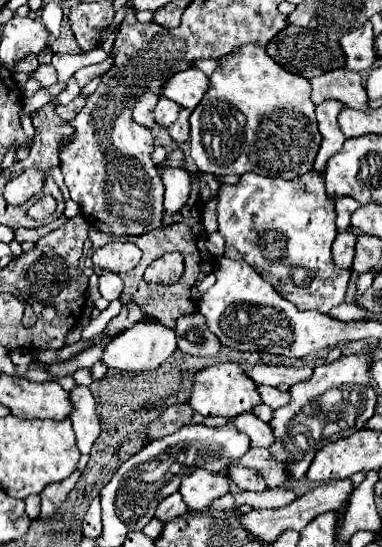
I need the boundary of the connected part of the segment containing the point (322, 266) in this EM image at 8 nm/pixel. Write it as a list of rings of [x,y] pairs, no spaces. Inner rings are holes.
[[[308,171],[306,175],[284,181],[276,177],[264,177],[256,173],[242,175],[242,179],[236,185],[222,185],[218,191],[218,223],[220,223],[220,235],[226,239],[226,257],[228,259],[244,259],[256,271],[270,281],[276,291],[294,303],[300,311],[316,309],[320,313],[328,313],[332,307],[340,305],[344,301],[344,293],[350,281],[350,271],[344,271],[334,265],[330,255],[330,245],[336,239],[336,211],[334,211],[334,199],[326,195],[324,189],[324,175],[318,171]],[[303,267],[308,270],[308,285],[294,281],[294,269]]]

